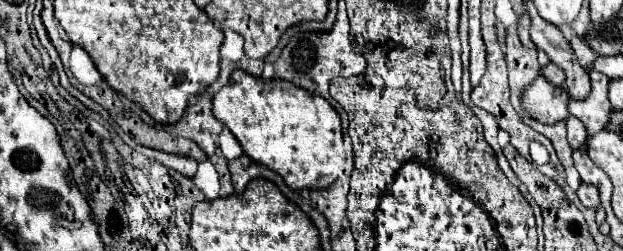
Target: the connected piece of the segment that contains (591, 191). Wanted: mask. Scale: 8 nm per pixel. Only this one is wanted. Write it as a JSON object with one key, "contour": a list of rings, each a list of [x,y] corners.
{"contour":[[[581,184],[579,190],[577,190],[577,196],[581,198],[583,206],[587,208],[599,208],[599,190],[595,186],[589,186],[589,184]]]}

